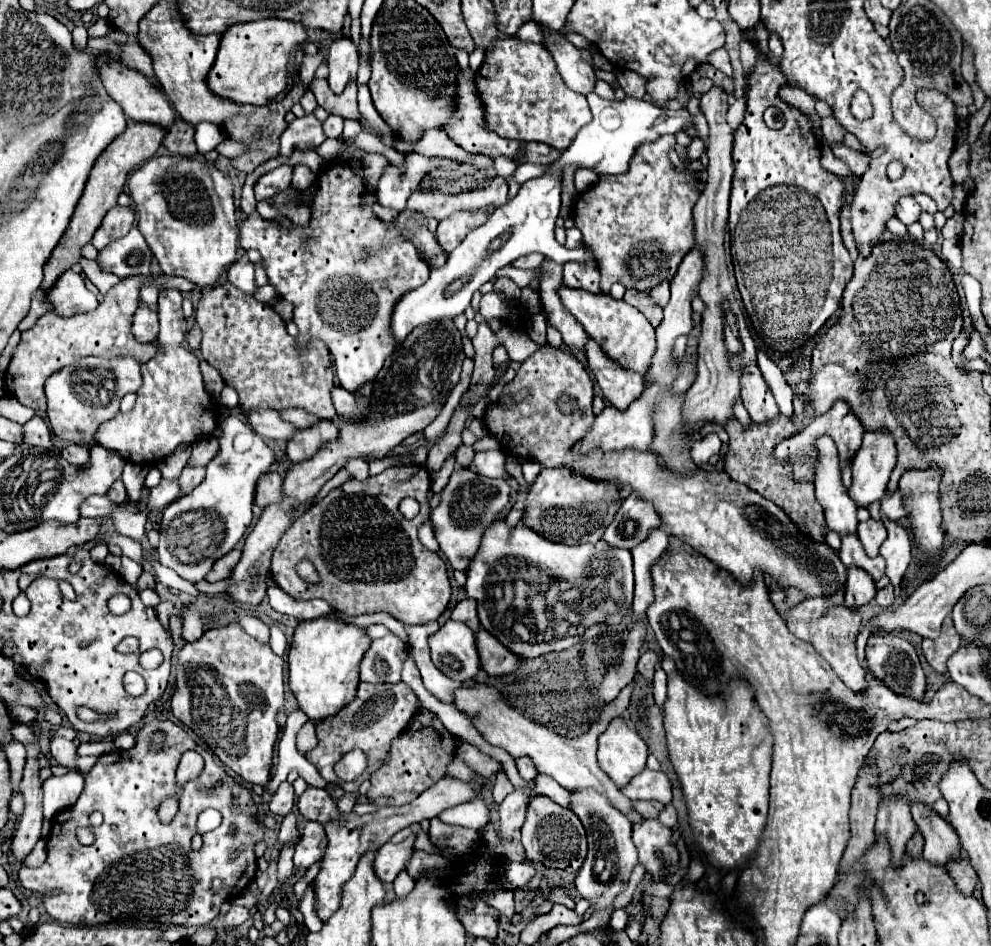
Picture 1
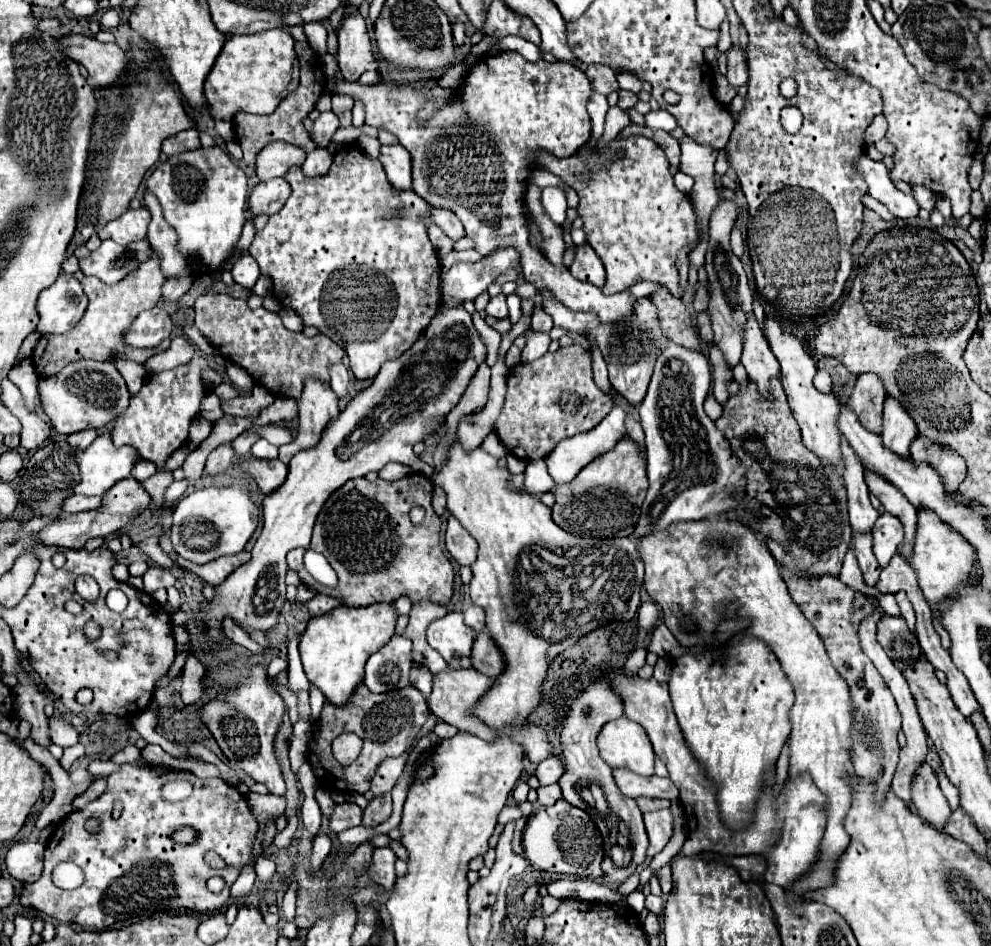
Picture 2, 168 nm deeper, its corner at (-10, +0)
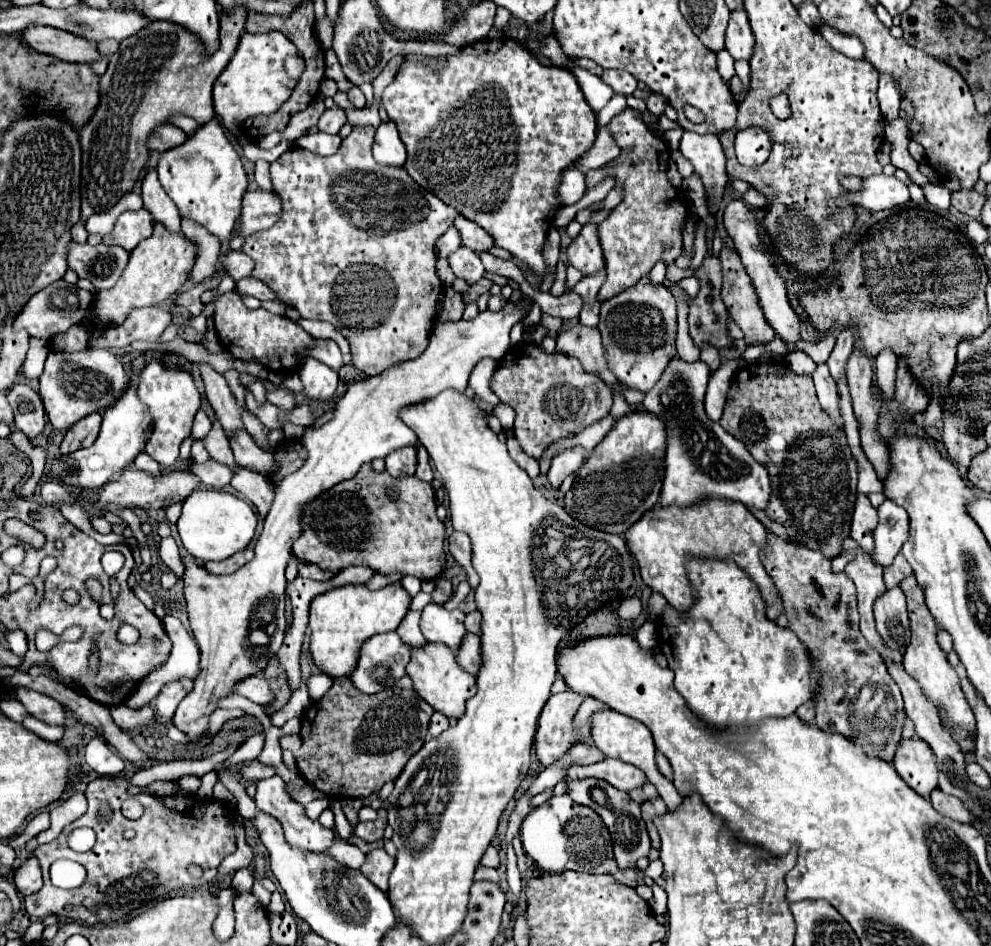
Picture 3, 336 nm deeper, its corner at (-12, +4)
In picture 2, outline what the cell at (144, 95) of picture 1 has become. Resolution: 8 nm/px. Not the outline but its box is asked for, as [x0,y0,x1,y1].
[60,35,126,85]

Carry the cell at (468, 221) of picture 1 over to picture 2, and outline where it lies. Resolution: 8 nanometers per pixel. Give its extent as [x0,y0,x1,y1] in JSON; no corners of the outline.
[334,51,634,321]

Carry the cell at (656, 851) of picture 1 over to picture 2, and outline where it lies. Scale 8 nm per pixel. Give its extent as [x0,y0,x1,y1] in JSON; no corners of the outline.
[644,809,672,857]

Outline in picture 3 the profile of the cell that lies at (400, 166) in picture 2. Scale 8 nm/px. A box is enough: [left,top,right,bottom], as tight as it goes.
[374,121,406,167]

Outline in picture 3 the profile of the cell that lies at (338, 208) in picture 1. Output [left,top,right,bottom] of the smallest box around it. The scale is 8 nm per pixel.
[242,127,458,375]

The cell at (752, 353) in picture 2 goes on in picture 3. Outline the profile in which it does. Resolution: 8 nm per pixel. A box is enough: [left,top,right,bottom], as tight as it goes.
[720,247,774,345]

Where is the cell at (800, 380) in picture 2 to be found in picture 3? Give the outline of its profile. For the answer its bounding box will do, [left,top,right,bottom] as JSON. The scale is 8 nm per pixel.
[724,201,802,353]

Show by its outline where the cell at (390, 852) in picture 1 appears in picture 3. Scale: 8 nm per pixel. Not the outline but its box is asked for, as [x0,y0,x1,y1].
[362,849,394,891]

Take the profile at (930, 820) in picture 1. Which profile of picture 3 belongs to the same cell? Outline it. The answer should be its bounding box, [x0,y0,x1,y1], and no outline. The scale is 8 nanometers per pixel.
[894,737,938,799]

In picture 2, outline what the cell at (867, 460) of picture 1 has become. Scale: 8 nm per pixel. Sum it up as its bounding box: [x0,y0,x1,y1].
[882,397,916,457]

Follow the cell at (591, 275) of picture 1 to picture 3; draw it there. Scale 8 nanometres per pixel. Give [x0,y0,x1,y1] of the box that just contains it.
[568,225,604,275]

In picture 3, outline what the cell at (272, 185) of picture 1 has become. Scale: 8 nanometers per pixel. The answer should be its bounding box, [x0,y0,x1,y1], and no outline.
[240,191,282,237]

